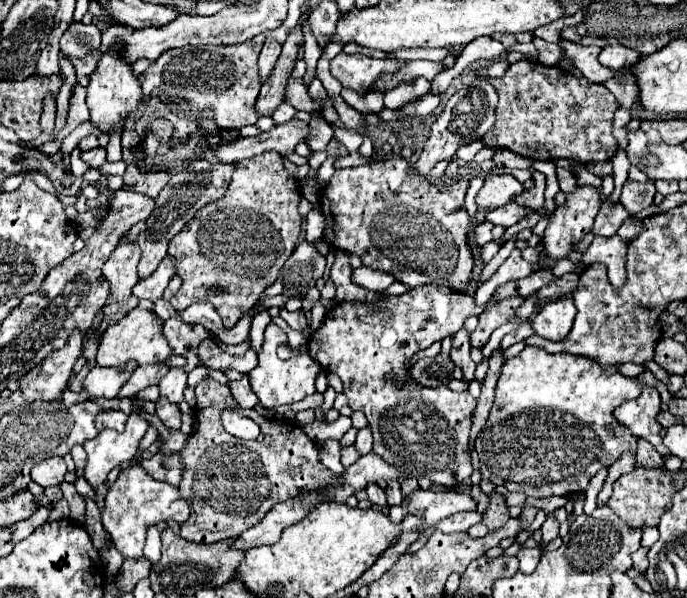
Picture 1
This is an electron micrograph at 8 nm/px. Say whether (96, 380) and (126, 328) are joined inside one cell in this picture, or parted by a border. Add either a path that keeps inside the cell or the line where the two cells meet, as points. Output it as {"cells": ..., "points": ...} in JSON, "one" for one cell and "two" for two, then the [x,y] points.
{"cells":"two","points":[[96,366],[114,367],[117,368],[120,372],[123,372],[124,368],[127,368],[127,365],[129,363],[135,362],[138,366]]}

